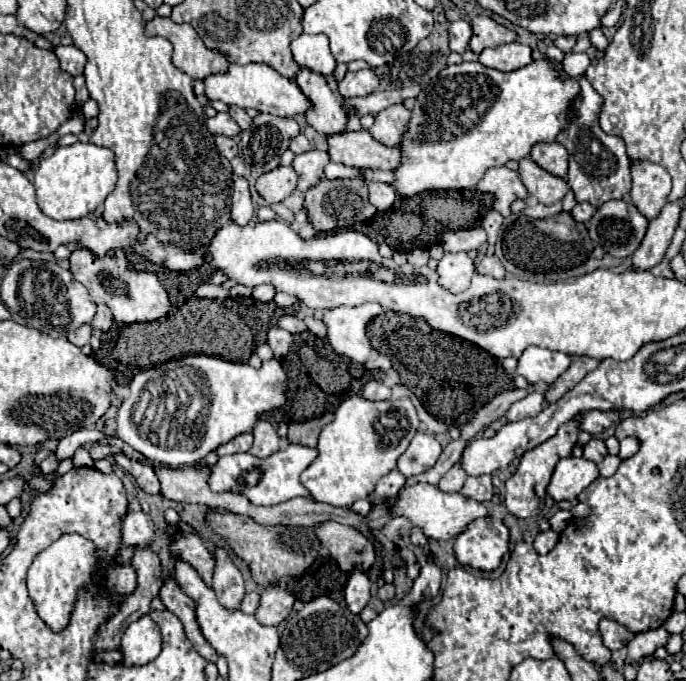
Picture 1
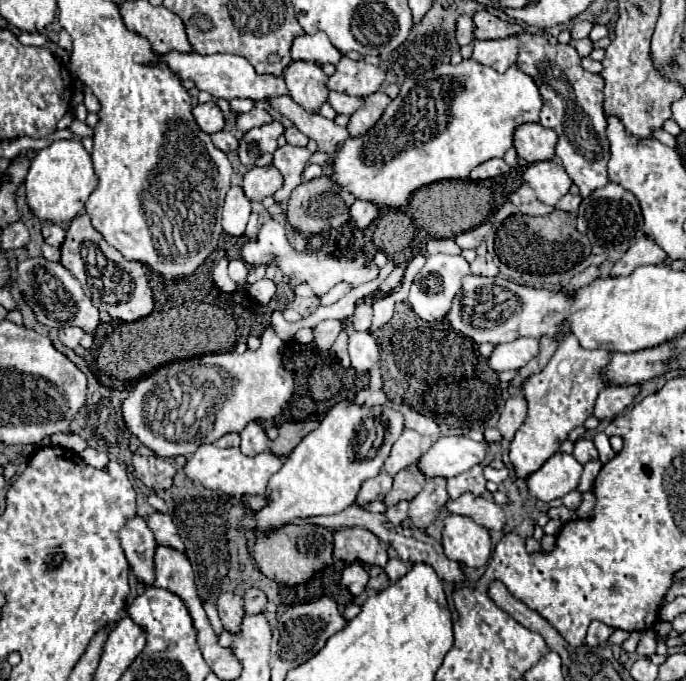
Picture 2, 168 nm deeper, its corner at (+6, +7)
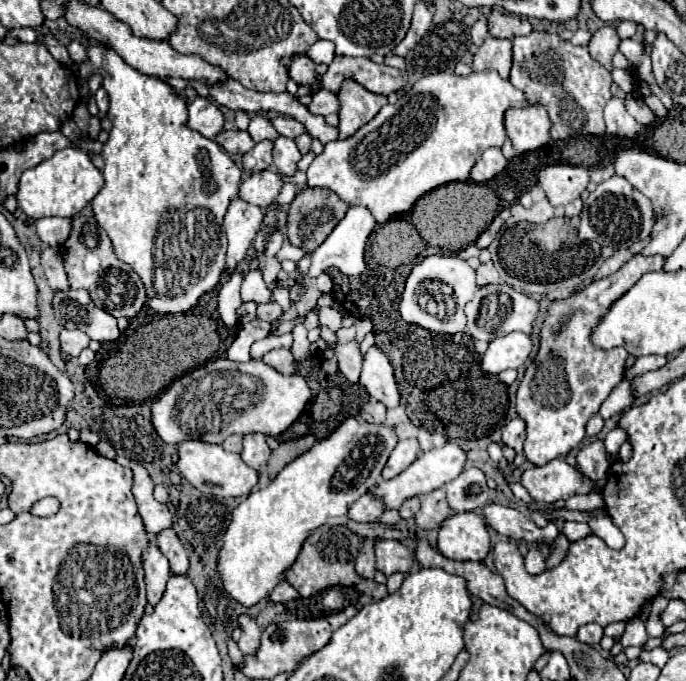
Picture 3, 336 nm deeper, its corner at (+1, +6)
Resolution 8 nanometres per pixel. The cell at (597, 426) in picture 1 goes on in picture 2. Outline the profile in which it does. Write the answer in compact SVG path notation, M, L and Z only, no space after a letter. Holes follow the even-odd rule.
M610 385L606 387L596 401L594 415L598 419L612 419L614 415L620 415L640 393L642 385Z

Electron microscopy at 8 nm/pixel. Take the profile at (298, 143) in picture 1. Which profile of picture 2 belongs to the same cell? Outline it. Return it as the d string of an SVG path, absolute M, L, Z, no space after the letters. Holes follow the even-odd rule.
M286 127L286 131L284 131L284 137L286 137L286 141L288 141L290 145L306 147L306 143L308 143L308 137L306 137L304 133L300 133L296 127Z

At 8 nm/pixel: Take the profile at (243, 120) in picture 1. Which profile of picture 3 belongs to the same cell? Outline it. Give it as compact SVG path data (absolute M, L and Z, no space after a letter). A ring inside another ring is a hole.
M275 116L275 118L271 118L271 124L275 126L275 130L281 136L287 136L287 138L295 138L295 136L299 136L299 132L305 132L303 124L299 124L293 118L287 118L287 116Z

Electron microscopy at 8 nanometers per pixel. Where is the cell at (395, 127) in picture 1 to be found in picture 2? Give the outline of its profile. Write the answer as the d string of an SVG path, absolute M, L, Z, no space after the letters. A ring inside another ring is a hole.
M378 91L374 95L368 95L364 99L364 103L350 115L350 121L346 125L348 133L352 137L358 137L358 135L366 133L380 119L380 115L384 113L388 103L390 103L390 97L386 93L382 93L382 91Z

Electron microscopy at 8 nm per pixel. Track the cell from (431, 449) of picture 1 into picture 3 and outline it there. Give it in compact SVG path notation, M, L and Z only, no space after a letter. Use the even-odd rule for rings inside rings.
M417 438L399 440L383 468L383 480L389 480L389 478L395 478L397 474L401 474L409 464L413 464L417 460L417 454L419 454Z

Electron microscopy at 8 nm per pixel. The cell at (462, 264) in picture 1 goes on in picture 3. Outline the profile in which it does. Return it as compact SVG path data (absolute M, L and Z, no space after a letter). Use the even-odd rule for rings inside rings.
M427 256L405 280L405 292L399 302L399 314L407 324L417 324L431 332L455 334L465 330L463 308L475 294L475 270L457 256Z

